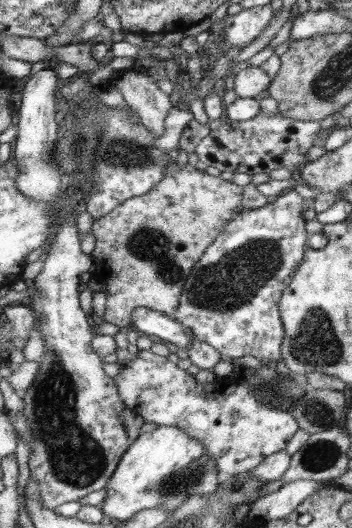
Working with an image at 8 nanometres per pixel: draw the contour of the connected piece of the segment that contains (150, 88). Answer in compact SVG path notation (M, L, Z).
M116 71L115 81L128 106L138 114L139 122L148 127L156 138L162 136L165 130L164 120L172 107L170 96L162 92L146 71Z

